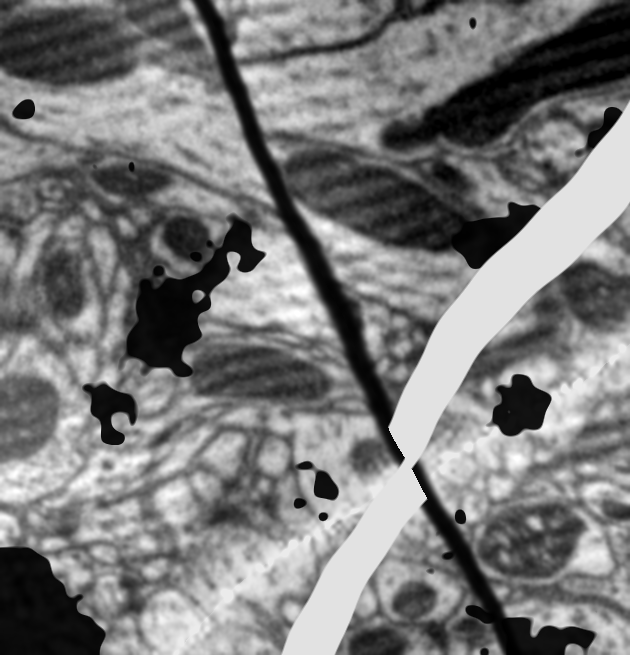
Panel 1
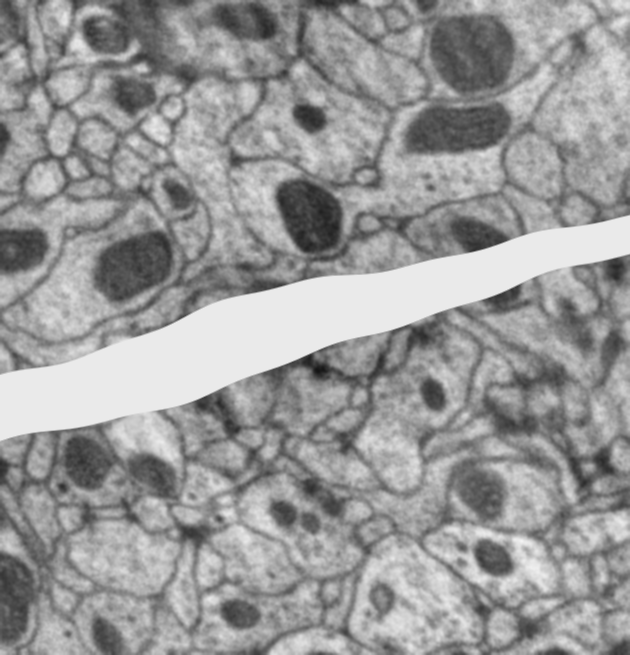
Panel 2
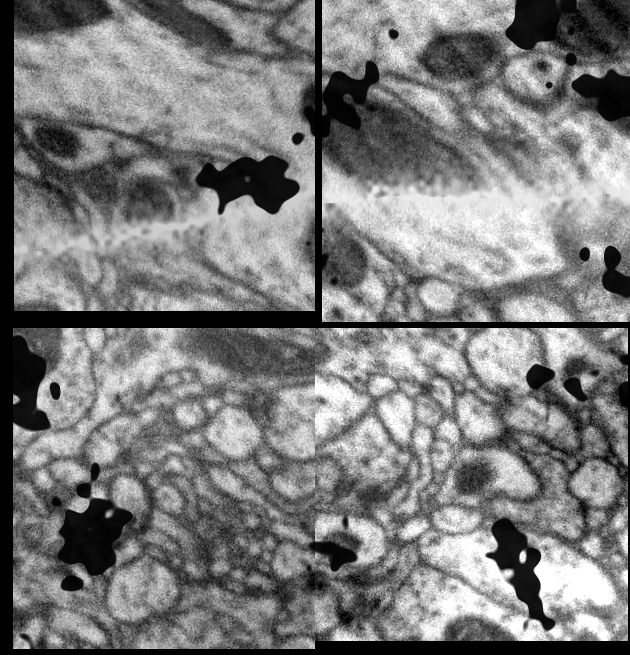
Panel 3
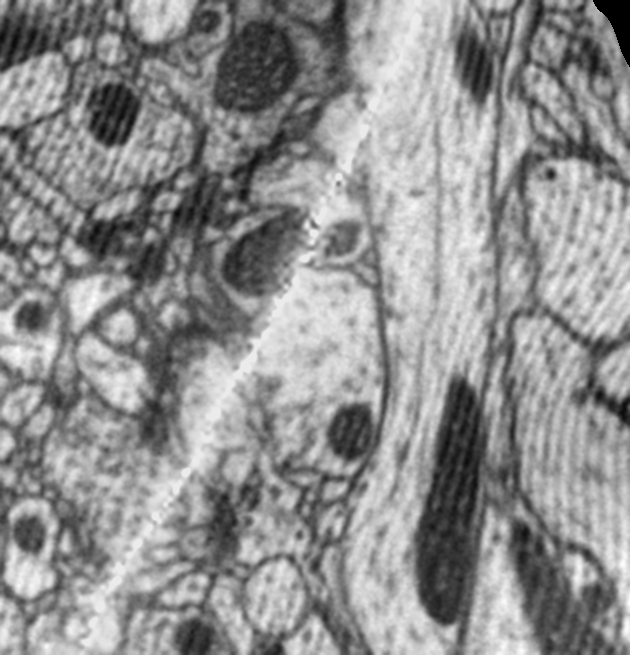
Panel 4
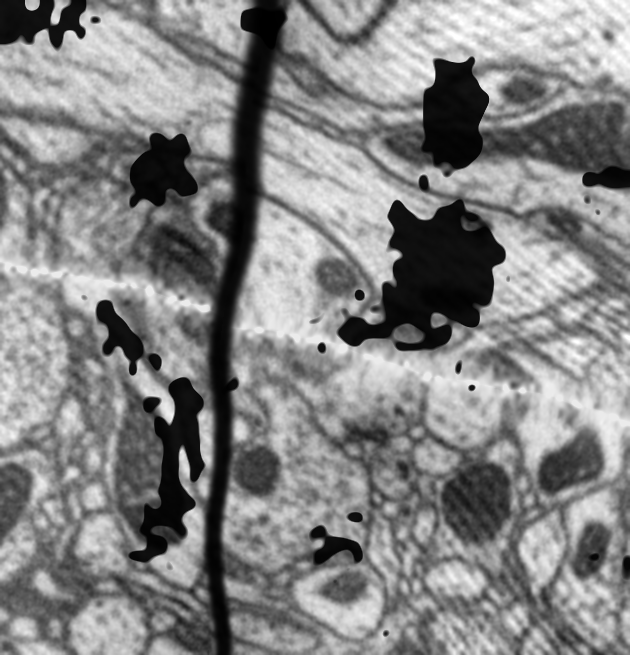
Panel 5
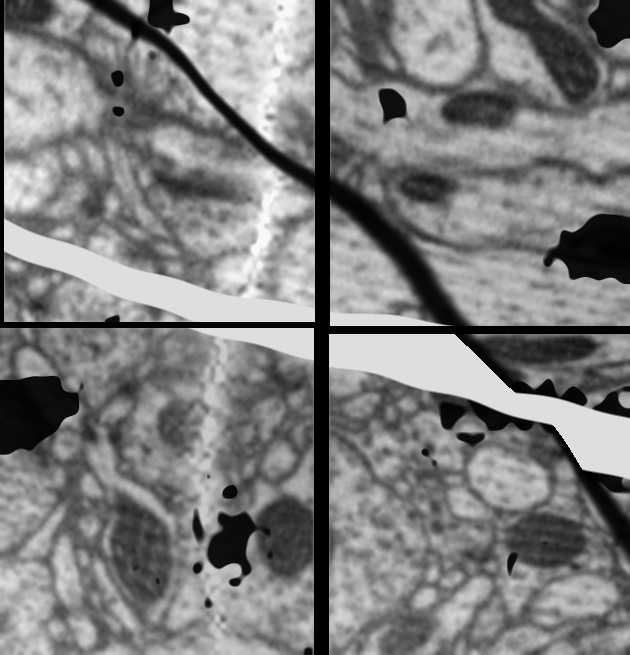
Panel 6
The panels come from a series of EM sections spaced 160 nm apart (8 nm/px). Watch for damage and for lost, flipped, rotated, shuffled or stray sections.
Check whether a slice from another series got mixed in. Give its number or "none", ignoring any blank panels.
2

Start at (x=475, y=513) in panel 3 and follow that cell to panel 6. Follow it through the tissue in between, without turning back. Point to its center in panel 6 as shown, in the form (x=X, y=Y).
(x=578, y=597)

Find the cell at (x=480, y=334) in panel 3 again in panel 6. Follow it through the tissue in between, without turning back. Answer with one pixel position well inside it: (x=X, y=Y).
(x=513, y=481)

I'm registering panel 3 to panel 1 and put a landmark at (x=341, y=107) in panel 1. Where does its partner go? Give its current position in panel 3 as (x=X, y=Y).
(x=332, y=49)

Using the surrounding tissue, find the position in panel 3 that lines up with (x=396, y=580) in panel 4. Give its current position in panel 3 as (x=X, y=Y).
(x=505, y=225)

